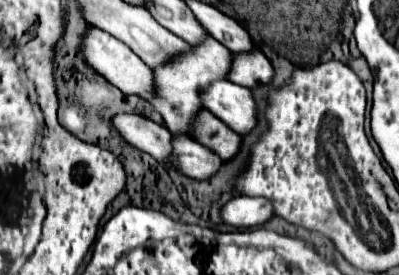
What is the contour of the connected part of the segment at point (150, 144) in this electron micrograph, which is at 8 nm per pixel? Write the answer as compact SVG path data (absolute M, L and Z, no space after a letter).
M114 114L112 126L122 132L122 138L132 144L134 148L154 156L160 164L168 166L166 160L170 158L170 132L166 126L152 122L142 114Z

